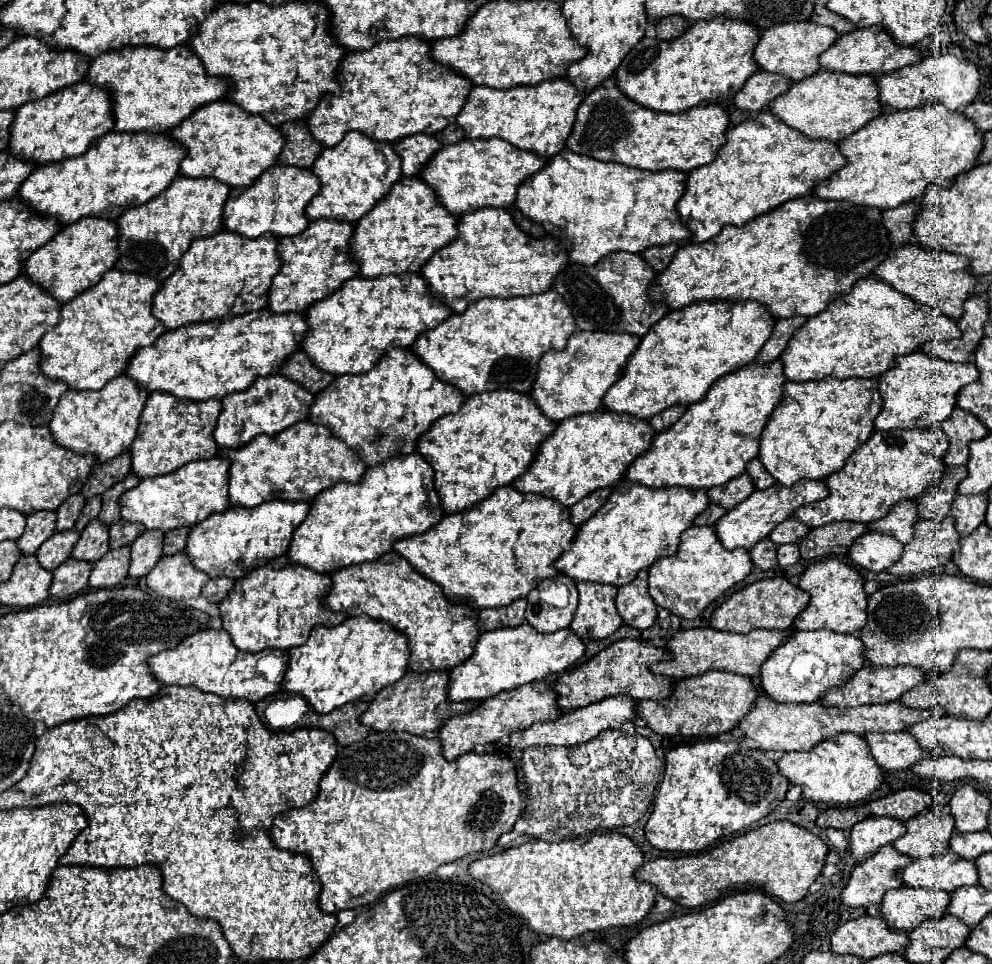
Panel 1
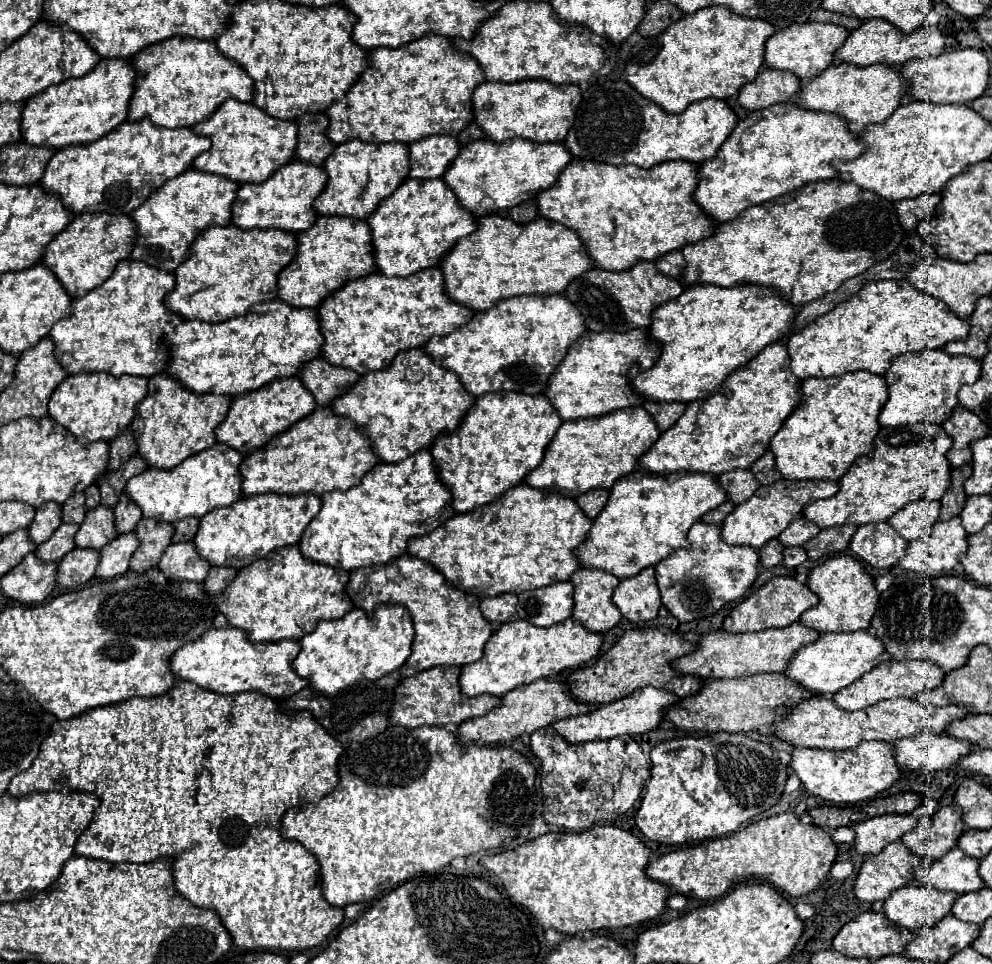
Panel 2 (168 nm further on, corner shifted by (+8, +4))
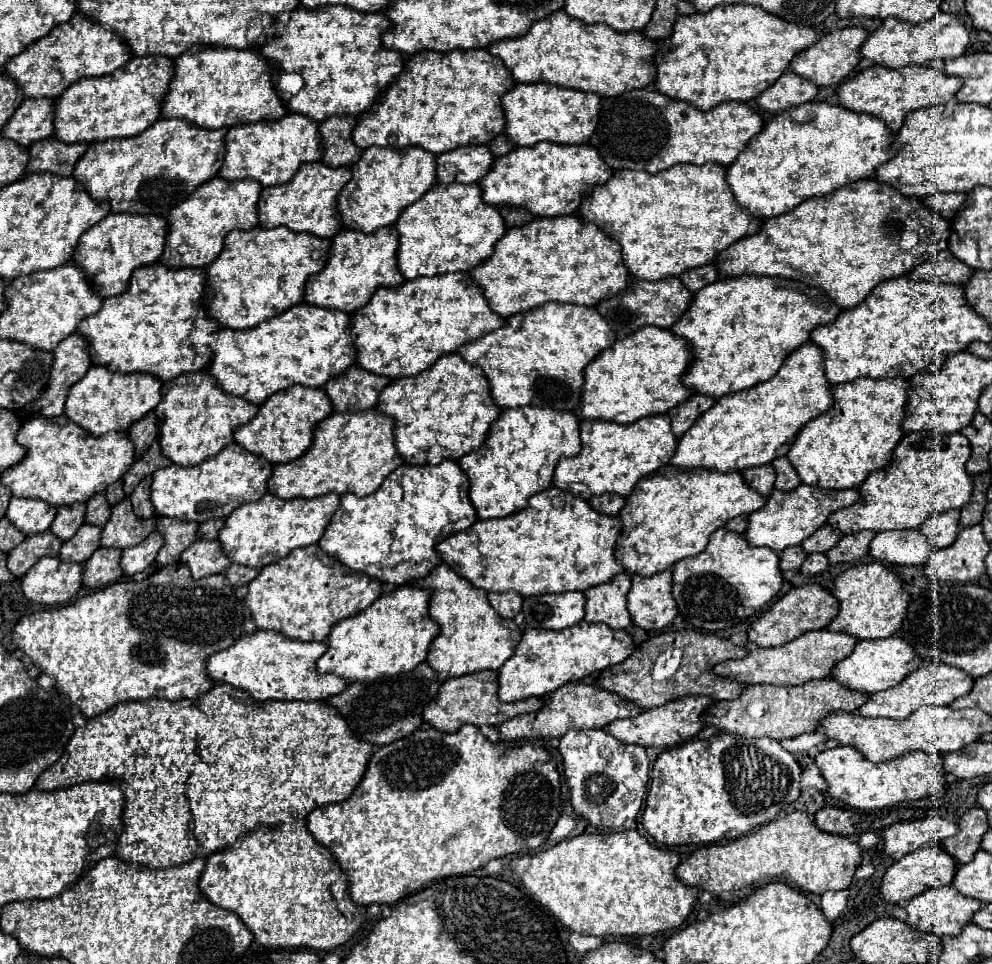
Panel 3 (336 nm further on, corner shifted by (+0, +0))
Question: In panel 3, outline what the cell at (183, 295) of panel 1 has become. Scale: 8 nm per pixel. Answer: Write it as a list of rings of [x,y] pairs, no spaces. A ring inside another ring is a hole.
[[[284,226],[278,228],[254,228],[254,230],[234,230],[226,236],[226,244],[222,254],[206,266],[208,274],[208,292],[206,292],[206,306],[208,316],[214,318],[224,328],[252,328],[258,326],[264,320],[270,320],[282,312],[286,312],[292,306],[298,306],[304,302],[304,284],[308,276],[320,272],[328,260],[330,240],[316,238],[306,232],[292,232]]]

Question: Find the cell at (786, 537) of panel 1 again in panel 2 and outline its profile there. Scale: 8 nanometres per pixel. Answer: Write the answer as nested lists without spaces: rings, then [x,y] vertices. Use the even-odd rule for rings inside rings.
[[[798,516],[798,518],[792,520],[790,526],[778,536],[778,540],[780,540],[780,544],[786,546],[786,548],[788,548],[788,546],[802,546],[802,544],[808,542],[810,538],[814,538],[818,532],[820,532],[820,528],[818,528],[814,522],[810,522],[810,520],[806,520],[806,518]]]

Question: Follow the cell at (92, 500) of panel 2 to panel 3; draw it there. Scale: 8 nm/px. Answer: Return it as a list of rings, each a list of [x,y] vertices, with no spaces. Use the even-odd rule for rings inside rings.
[[[116,480],[114,484],[110,484],[108,488],[106,488],[106,498],[108,498],[108,502],[110,502],[110,506],[114,506],[114,504],[118,504],[120,500],[124,500],[126,498],[126,494],[124,494],[124,488],[122,488],[124,484],[122,484],[122,480]]]

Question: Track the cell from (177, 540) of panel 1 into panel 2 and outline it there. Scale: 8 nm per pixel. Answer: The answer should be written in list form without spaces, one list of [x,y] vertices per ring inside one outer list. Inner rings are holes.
[[[188,518],[188,520],[180,520],[174,524],[174,538],[172,542],[180,542],[180,540],[192,540],[196,530],[198,530],[198,520],[196,518]]]

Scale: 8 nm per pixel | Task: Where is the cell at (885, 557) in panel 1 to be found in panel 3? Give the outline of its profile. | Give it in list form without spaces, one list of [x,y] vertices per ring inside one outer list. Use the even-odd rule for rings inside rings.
[[[918,529],[878,532],[870,546],[870,554],[876,560],[888,564],[900,564],[900,566],[926,564],[934,550],[936,548],[928,544],[928,540]]]

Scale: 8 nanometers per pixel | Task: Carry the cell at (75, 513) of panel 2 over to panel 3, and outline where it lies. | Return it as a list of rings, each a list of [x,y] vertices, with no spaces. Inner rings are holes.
[[[100,492],[88,500],[86,522],[102,528],[108,522],[108,518],[110,518],[110,504],[106,502],[106,496]]]

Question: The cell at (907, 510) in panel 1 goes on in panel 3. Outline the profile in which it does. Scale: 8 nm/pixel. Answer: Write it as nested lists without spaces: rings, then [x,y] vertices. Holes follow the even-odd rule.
[[[952,510],[948,514],[942,512],[940,516],[924,520],[920,530],[936,548],[948,548],[956,540],[956,534],[960,530],[958,520],[960,520],[960,510]]]

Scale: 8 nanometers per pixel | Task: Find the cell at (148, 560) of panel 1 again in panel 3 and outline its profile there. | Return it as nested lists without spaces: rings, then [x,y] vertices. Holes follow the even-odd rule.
[[[160,518],[156,530],[164,536],[164,546],[160,548],[156,558],[156,564],[162,568],[178,562],[178,554],[182,554],[190,544],[196,542],[198,524],[176,518]]]

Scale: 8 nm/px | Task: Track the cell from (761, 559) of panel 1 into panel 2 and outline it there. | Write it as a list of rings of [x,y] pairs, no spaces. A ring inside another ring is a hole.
[[[774,538],[774,540],[770,540],[770,542],[766,542],[760,550],[758,550],[758,554],[760,554],[760,564],[764,566],[764,568],[772,568],[772,566],[776,566],[776,564],[780,564],[780,560],[782,560],[782,544]]]

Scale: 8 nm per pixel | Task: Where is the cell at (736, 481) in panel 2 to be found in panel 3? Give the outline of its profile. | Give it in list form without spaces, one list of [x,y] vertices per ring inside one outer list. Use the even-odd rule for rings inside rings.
[[[772,464],[746,468],[742,474],[744,474],[744,480],[748,482],[748,486],[752,486],[754,490],[758,490],[760,494],[768,496],[772,492],[772,488],[774,488],[774,476],[776,476]]]

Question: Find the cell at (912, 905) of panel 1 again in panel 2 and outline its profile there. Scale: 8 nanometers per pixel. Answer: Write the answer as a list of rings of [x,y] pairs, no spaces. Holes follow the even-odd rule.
[[[906,884],[884,900],[884,914],[898,928],[920,930],[940,922],[952,908],[956,892],[942,892],[926,884]]]

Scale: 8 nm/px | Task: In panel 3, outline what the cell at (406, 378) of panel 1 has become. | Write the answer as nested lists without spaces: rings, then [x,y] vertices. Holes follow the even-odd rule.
[[[460,354],[440,356],[430,368],[410,378],[392,380],[380,394],[380,402],[376,406],[380,412],[392,416],[396,420],[396,448],[400,456],[408,464],[440,464],[442,460],[458,460],[466,452],[480,448],[488,436],[490,424],[500,416],[500,406],[490,396],[490,386],[486,374],[468,362]]]

